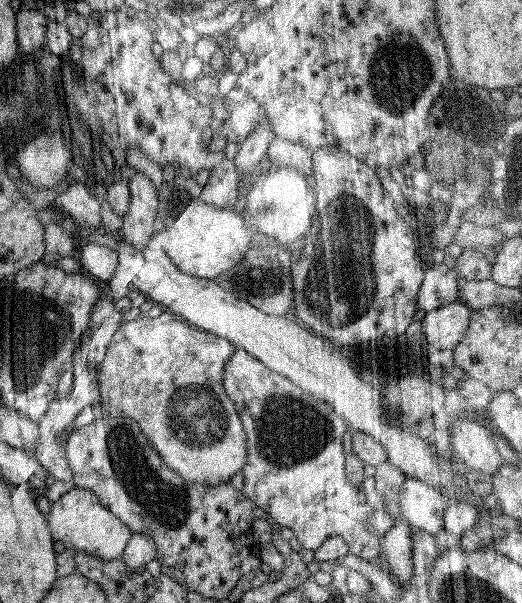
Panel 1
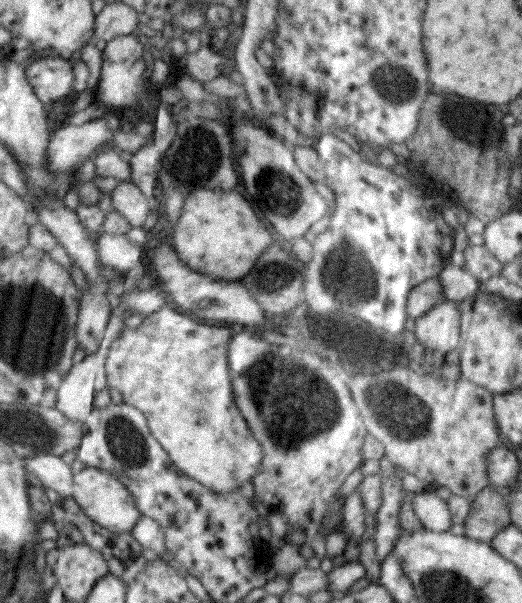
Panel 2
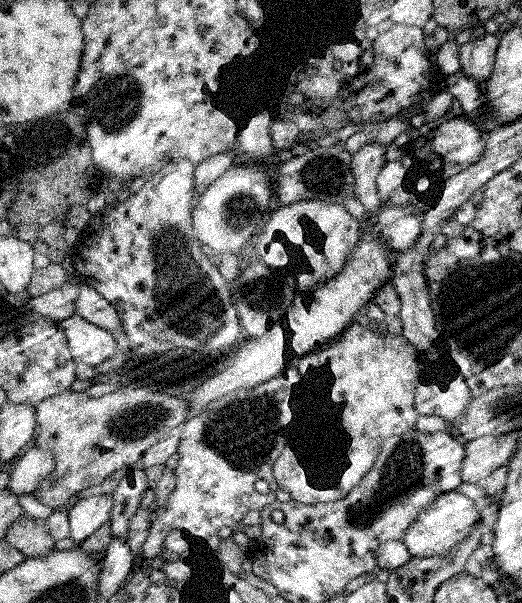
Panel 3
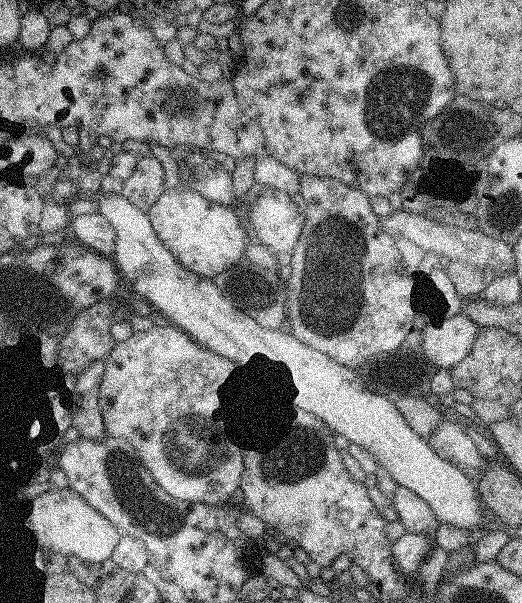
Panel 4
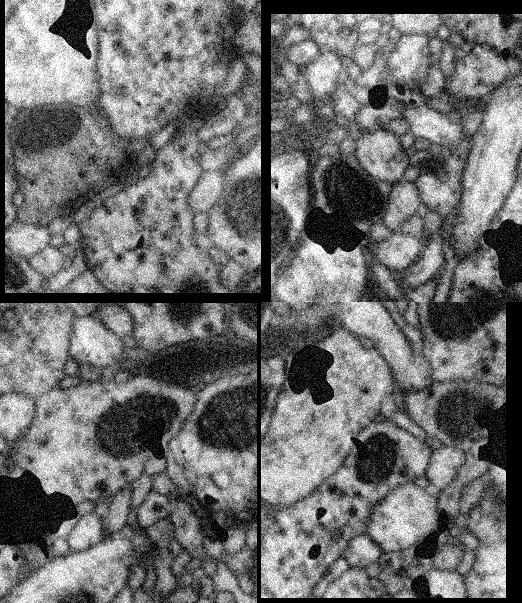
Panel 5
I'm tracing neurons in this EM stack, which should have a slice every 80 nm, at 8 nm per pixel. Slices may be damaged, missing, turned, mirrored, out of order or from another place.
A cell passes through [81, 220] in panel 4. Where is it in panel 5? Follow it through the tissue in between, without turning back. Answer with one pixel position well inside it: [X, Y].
[398, 253]

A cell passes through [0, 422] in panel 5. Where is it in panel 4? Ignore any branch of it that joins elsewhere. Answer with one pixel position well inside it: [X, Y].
[516, 444]

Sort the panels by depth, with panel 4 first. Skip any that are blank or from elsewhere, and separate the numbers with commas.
4, 1, 3, 2, 5

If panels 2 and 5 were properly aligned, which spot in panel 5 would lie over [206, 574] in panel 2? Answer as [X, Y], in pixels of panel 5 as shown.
[303, 581]

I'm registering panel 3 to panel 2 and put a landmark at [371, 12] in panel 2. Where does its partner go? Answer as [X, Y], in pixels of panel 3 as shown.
[136, 28]

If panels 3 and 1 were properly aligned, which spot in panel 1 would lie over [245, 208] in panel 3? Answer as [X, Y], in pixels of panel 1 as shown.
[264, 208]

